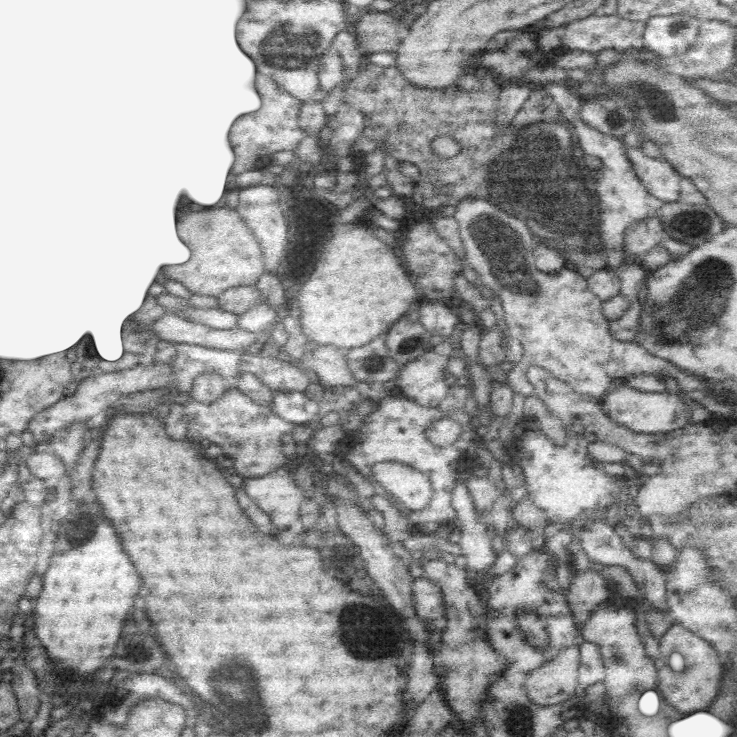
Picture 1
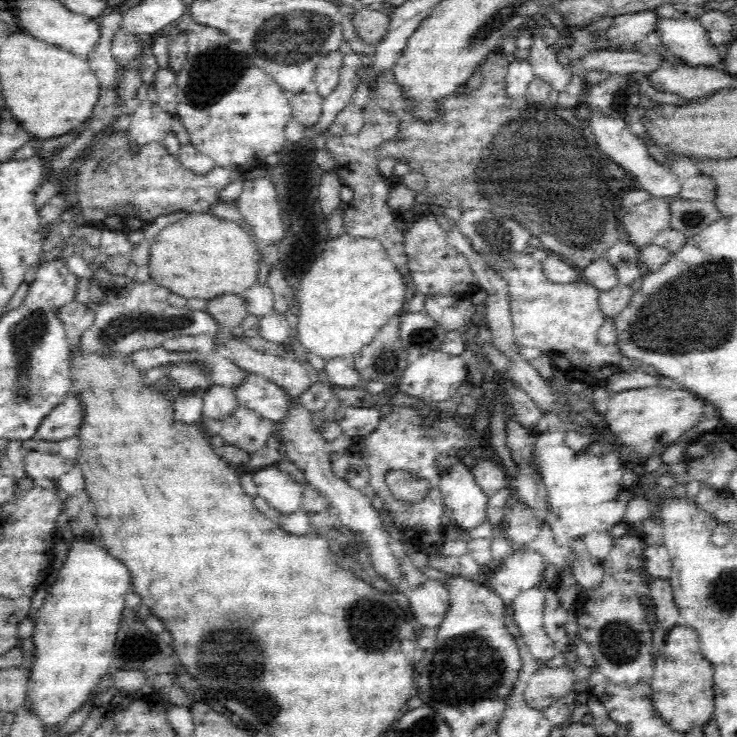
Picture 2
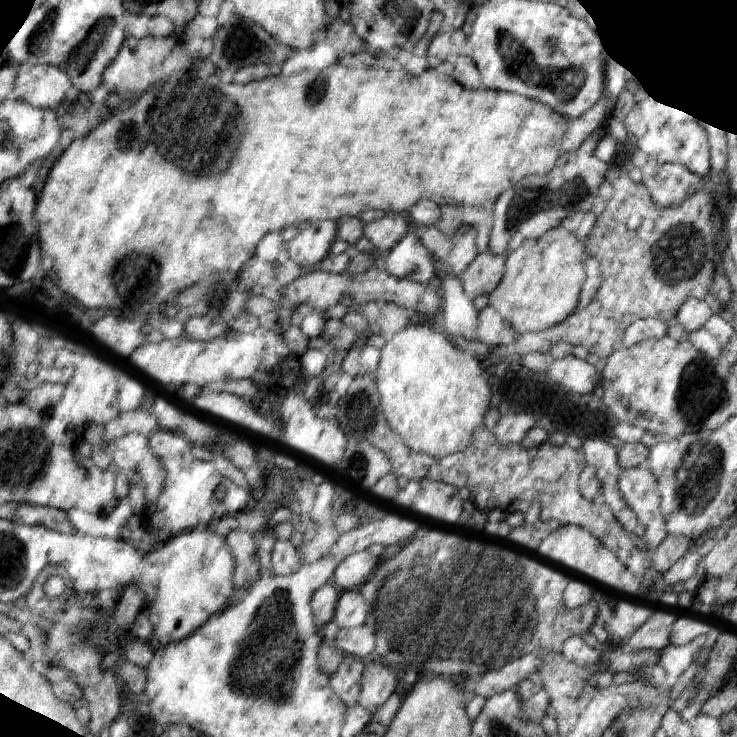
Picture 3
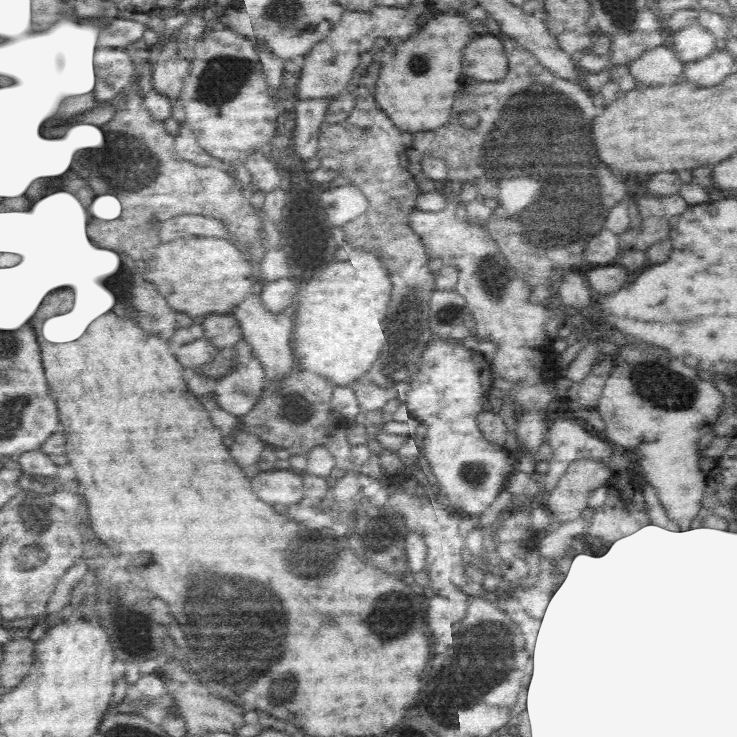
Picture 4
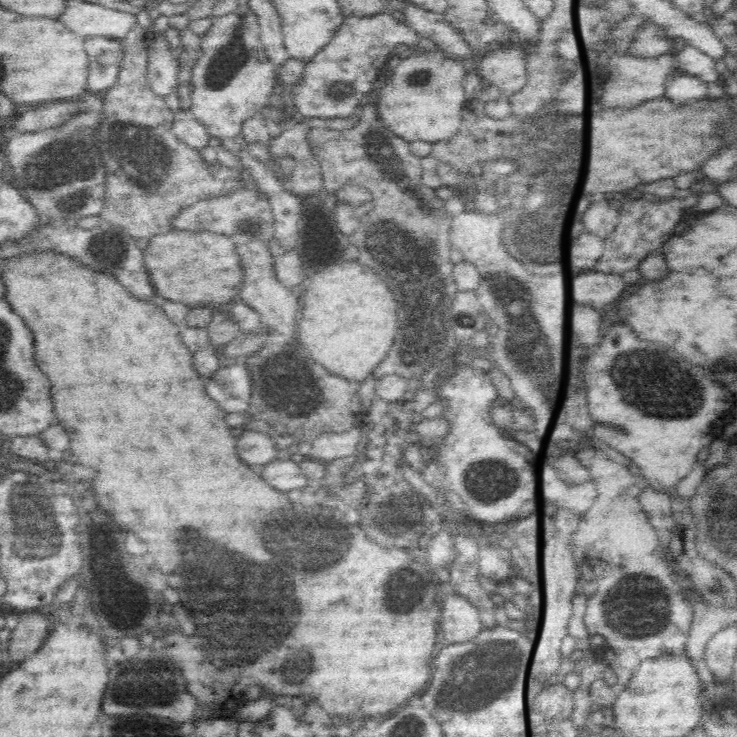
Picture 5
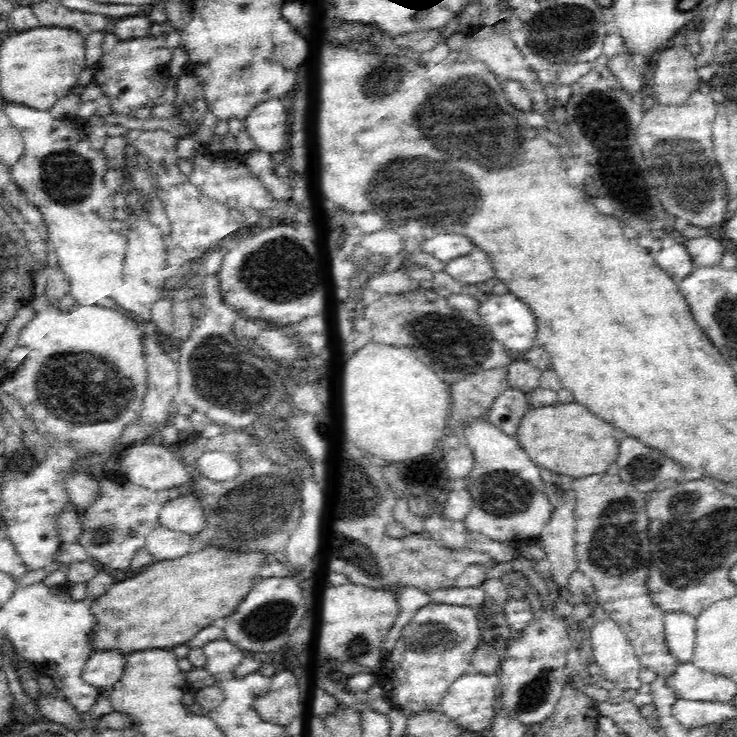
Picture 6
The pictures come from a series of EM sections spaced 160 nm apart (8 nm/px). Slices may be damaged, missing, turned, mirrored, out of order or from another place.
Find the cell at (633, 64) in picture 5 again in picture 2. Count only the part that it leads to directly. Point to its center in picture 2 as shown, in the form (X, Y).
(693, 83)

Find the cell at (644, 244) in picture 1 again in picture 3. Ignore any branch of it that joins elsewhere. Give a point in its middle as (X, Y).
(377, 684)

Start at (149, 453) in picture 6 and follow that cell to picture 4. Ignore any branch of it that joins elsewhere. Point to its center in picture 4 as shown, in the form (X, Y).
(603, 281)

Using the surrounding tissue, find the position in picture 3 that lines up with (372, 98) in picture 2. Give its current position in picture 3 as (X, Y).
(596, 518)

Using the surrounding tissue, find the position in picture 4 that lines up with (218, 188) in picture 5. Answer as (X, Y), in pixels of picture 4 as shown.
(215, 198)

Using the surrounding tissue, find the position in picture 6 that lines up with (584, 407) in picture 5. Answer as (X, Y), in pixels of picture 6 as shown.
(158, 349)

